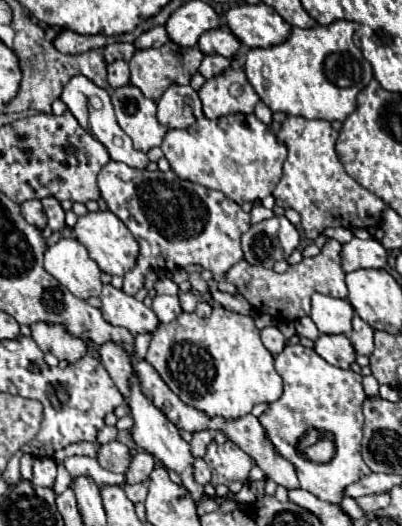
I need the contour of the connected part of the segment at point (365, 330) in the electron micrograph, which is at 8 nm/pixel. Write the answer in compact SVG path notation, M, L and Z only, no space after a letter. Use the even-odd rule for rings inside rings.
M353 317L353 329L351 329L351 345L357 355L371 355L373 353L373 329L359 317Z

